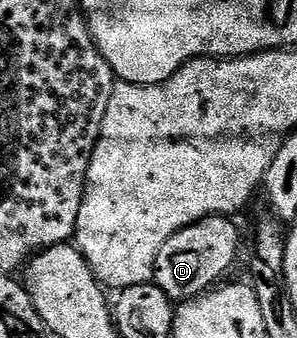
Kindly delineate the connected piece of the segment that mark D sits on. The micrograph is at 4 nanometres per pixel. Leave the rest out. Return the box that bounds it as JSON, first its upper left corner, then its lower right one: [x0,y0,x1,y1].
[153,216,238,304]

